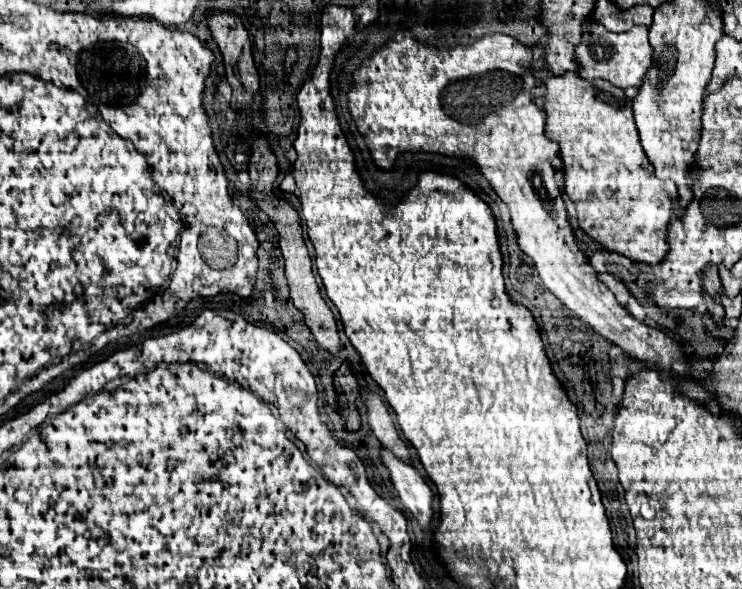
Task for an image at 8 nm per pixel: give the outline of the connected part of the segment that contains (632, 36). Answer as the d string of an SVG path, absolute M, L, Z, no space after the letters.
M591 24L591 30L585 32L583 42L577 46L577 62L579 62L579 76L585 80L603 78L619 88L635 86L639 88L643 84L645 72L653 66L653 48L647 38L647 26L633 26L629 32L615 34L601 24Z

